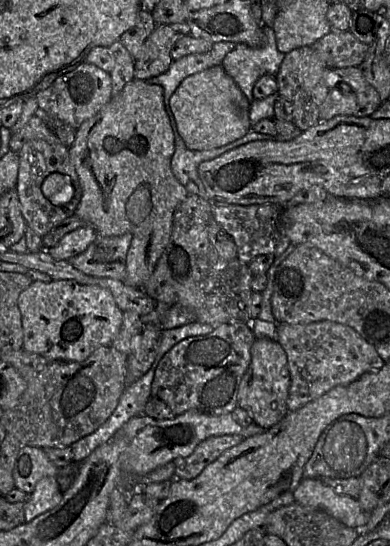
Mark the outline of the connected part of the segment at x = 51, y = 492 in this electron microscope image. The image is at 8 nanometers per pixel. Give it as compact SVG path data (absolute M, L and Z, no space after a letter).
M55 477L42 478L25 501L25 523L55 508L61 502L62 496Z

